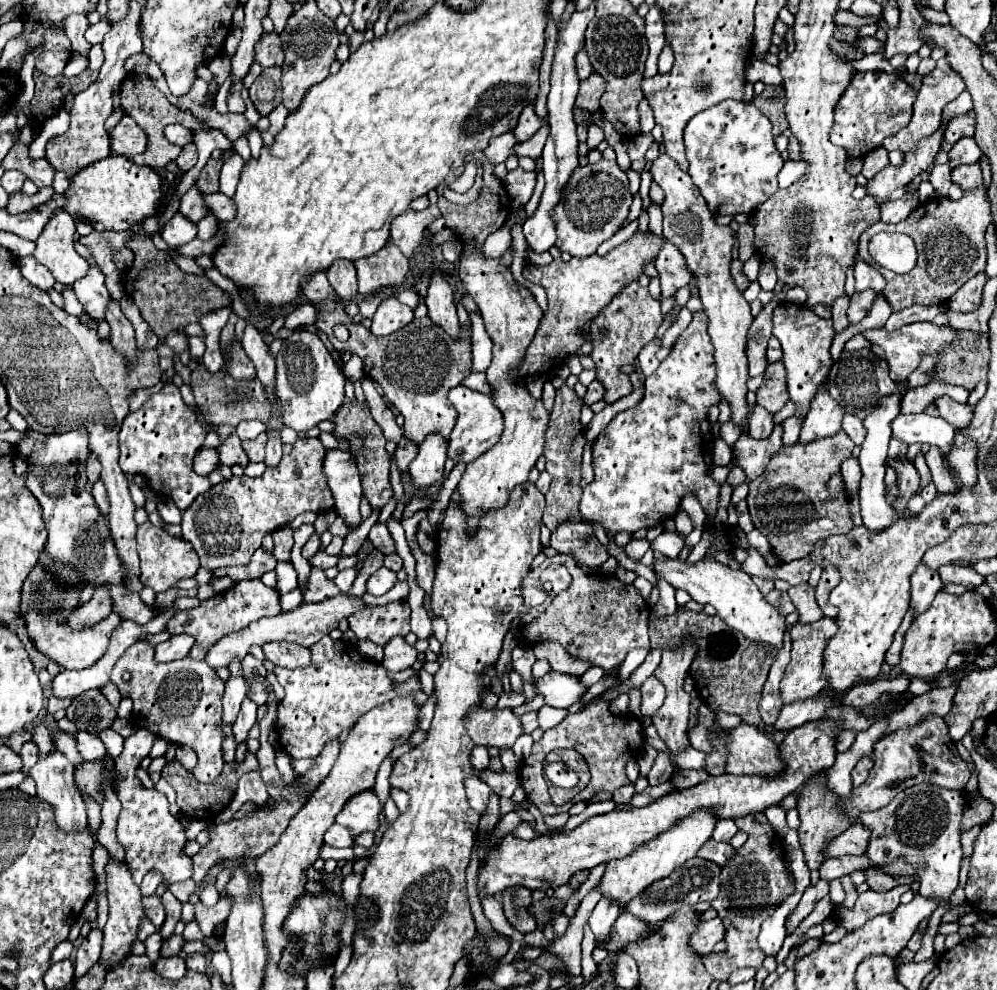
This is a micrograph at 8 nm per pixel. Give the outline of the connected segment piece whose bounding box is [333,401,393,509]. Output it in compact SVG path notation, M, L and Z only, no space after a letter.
M345 401L345 405L337 411L333 421L337 423L335 435L339 439L347 439L349 441L351 455L355 457L357 467L359 467L359 475L361 475L365 497L369 499L373 509L375 507L383 507L393 497L393 489L391 489L391 483L389 483L391 459L389 459L389 453L385 451L385 437L383 437L379 425L373 421L373 417L369 413L369 407L361 405L359 401Z

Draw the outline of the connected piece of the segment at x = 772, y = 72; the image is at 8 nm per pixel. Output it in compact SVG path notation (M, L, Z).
M751 59L749 67L747 67L747 81L763 81L763 83L771 83L771 85L783 85L781 81L781 73L777 67L769 65L769 63L763 63L763 61L757 61L757 59Z

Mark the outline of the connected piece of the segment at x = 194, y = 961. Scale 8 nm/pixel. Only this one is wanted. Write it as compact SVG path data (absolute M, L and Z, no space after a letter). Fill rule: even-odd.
M191 953L187 957L187 967L193 969L193 971L199 971L199 973L205 973L207 971L207 959L199 953Z

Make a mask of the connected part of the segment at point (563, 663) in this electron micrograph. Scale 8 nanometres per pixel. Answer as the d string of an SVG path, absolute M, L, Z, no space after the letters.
M545 641L535 645L535 655L539 659L547 659L553 665L553 671L557 673L569 673L569 675L583 675L591 663L571 657L559 643L555 641Z

